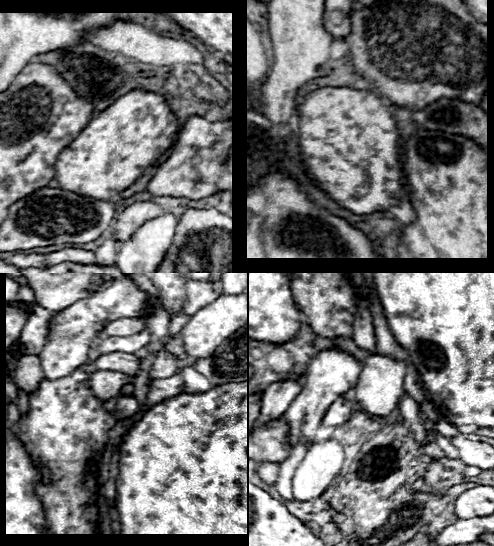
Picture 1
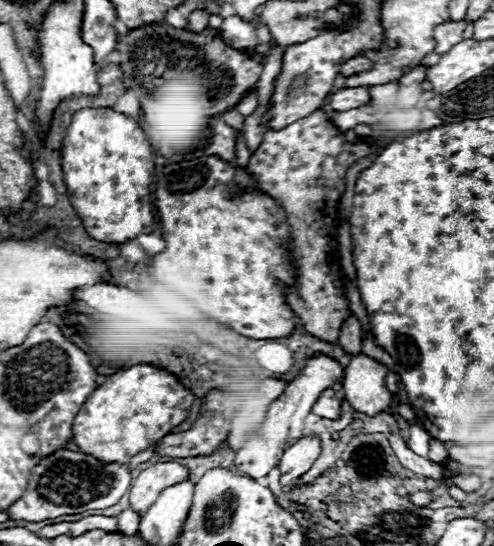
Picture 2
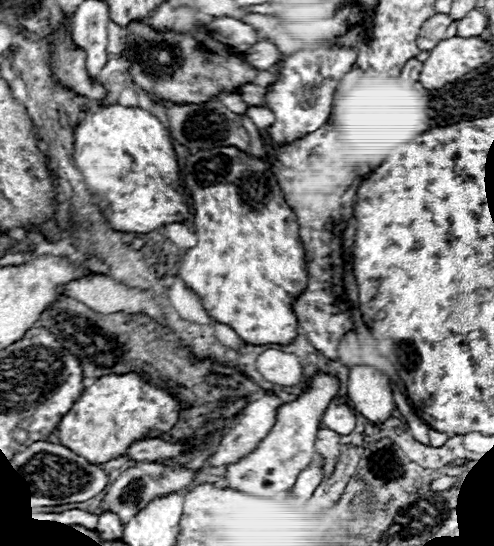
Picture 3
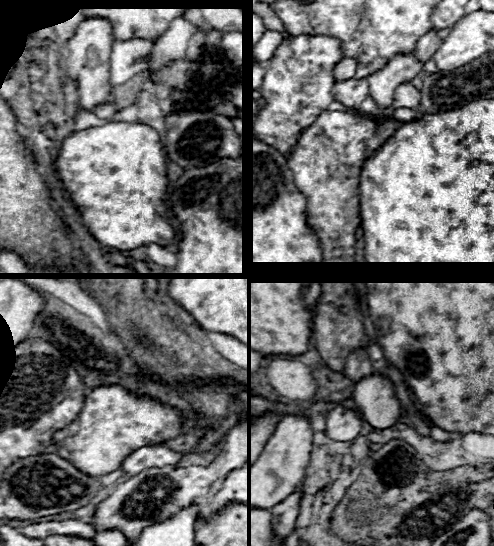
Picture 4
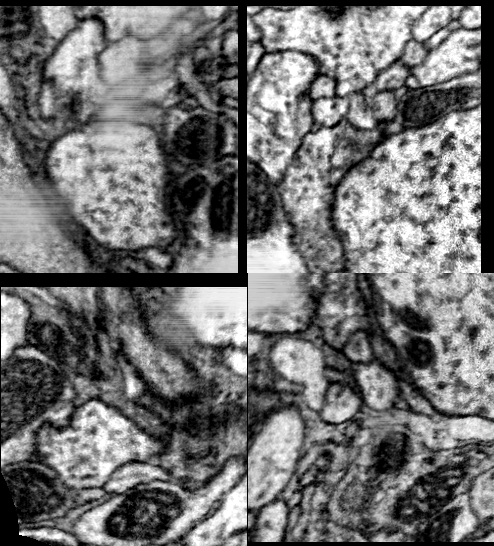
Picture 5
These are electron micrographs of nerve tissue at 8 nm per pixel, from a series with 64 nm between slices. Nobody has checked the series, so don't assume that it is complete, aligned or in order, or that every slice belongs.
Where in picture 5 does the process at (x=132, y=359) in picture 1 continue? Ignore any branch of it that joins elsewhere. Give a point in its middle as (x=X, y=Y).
(x=330, y=112)

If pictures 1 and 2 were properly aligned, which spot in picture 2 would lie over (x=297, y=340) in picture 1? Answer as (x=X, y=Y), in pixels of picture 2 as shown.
(x=287, y=335)

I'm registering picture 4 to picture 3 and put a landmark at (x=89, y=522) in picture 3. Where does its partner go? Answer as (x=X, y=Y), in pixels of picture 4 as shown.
(x=94, y=529)

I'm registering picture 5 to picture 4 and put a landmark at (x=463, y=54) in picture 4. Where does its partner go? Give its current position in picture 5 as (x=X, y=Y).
(x=441, y=70)

